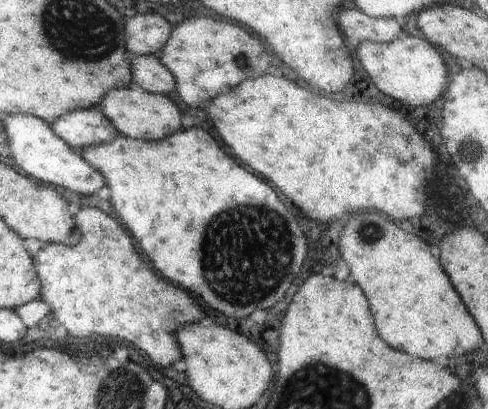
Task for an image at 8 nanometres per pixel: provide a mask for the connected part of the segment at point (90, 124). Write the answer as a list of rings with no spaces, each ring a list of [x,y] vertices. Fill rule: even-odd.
[[[99,109],[74,110],[63,114],[52,129],[73,148],[89,148],[113,142],[119,132]]]

